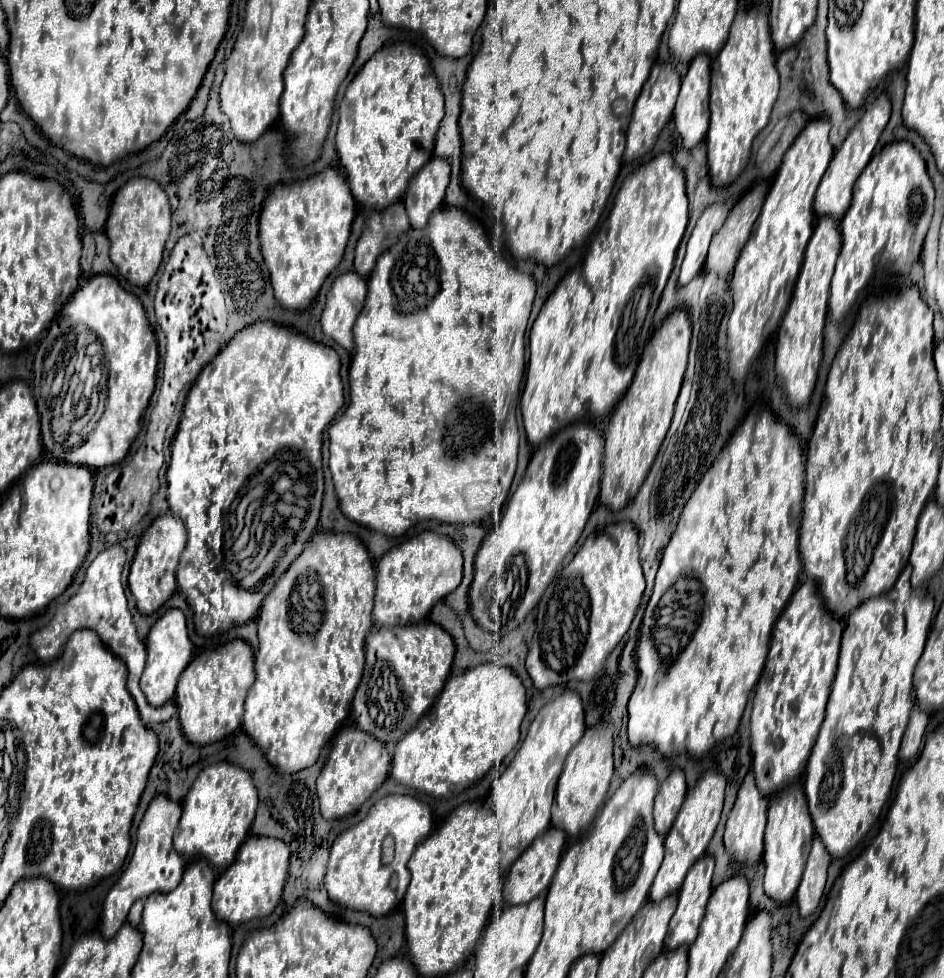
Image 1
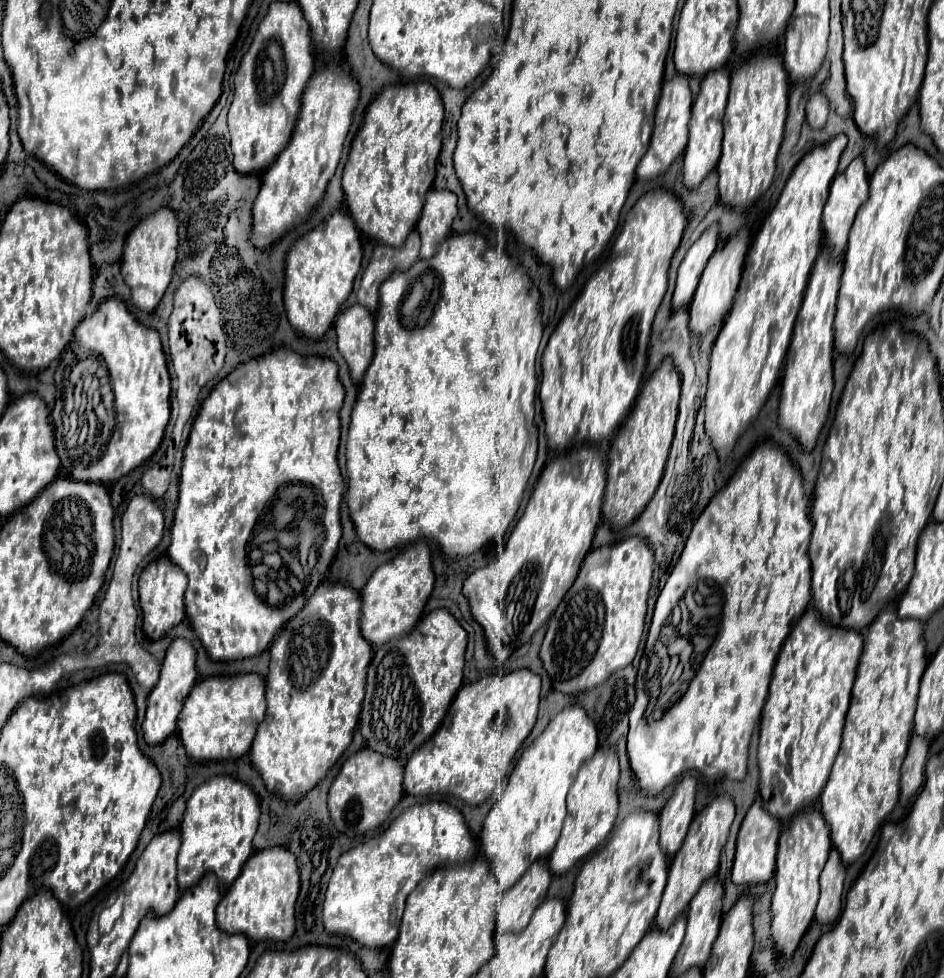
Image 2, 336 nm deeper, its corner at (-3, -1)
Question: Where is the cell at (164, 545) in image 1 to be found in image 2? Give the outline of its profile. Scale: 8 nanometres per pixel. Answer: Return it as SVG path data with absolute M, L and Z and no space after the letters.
M159 558L151 562L139 578L139 604L143 610L143 632L151 640L163 638L171 628L175 628L185 618L183 592L187 588L187 578L179 566L173 566L169 558Z

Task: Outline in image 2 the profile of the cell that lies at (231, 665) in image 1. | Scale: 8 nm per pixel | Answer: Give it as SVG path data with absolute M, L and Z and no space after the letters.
M259 674L205 678L197 682L179 714L177 734L195 760L235 760L247 754L257 726L265 718L265 682Z

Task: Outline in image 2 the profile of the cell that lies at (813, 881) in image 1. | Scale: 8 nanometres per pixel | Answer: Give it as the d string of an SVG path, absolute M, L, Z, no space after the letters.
M833 848L829 854L829 860L821 872L821 898L817 904L815 920L817 922L835 922L841 912L841 894L843 894L843 878L845 878L845 866Z

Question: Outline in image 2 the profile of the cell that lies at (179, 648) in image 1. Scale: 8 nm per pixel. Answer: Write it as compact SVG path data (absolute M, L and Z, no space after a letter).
M177 638L169 646L167 656L165 656L163 666L161 666L159 682L147 698L147 714L145 714L145 720L143 720L143 738L145 738L147 744L161 744L177 730L177 716L179 716L179 712L183 708L183 702L189 696L195 682L197 682L195 650L189 644L189 640Z

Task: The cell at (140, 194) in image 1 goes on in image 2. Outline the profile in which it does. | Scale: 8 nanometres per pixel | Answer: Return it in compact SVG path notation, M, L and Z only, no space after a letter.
M161 208L155 214L143 218L129 234L121 260L121 274L131 290L133 304L143 312L153 312L161 302L167 286L173 278L173 266L177 260L177 226L179 220L169 208Z

